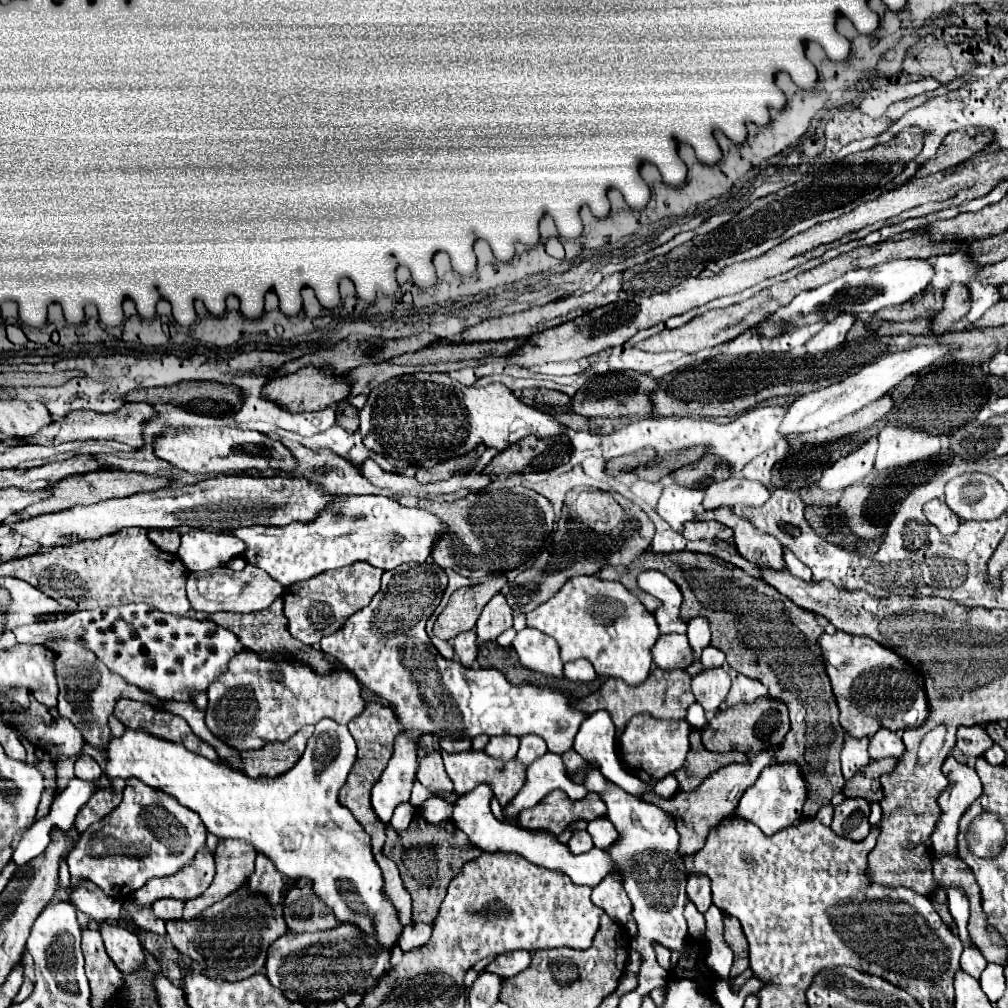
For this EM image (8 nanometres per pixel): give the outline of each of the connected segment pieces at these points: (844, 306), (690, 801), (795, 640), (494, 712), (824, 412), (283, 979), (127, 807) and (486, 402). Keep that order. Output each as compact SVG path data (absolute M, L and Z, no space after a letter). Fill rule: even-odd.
M914 258L894 260L894 262L874 266L874 268L864 268L864 270L850 270L844 276L840 276L820 288L800 292L790 304L778 308L778 312L772 312L770 316L766 316L766 320L762 320L762 324L756 324L754 330L760 336L774 338L778 332L790 332L790 330L796 330L800 326L814 324L814 322L830 322L842 312L854 312L854 314L870 312L870 314L874 314L888 306L900 306L906 300L920 294L928 286L932 274L934 274L934 270L926 260L914 260Z
M768 748L766 752L758 752L752 760L748 760L746 764L728 764L728 766L722 766L718 772L712 772L694 792L684 792L684 790L678 790L672 798L658 798L654 794L644 794L642 800L648 800L648 802L654 802L658 804L660 808L672 812L676 816L676 826L678 826L678 832L680 832L680 846L678 846L678 852L682 856L688 856L688 854L696 854L702 846L704 846L704 840L710 832L710 828L714 828L716 824L720 824L720 820L724 820L726 816L730 816L734 812L734 808L738 806L738 800L742 796L742 792L752 786L756 782L756 778L760 776L760 772L770 766L770 760L774 756L776 748Z
M646 552L636 562L632 562L630 566L602 566L598 576L604 580L620 580L634 596L640 598L640 602L646 606L646 610L654 614L662 606L662 602L658 598L654 598L652 594L644 592L638 586L636 578L648 570L658 570L658 572L666 574L680 588L682 598L684 598L680 620L690 622L692 618L698 618L698 616L706 618L710 624L710 630L712 630L710 644L726 654L726 662L734 670L738 670L750 678L760 680L768 688L768 694L772 698L780 698L788 704L792 728L776 752L776 762L778 764L796 762L800 766L800 772L802 772L802 776L806 776L806 782L808 782L808 796L806 796L806 804L802 810L804 812L802 820L814 818L814 814L822 806L832 804L834 798L842 794L842 788L846 782L842 772L840 772L840 750L844 744L844 730L838 722L838 706L836 706L836 700L834 700L834 694L830 688L830 680L828 680L826 670L824 670L824 660L822 660L822 654L818 648L818 636L824 630L820 628L820 624L814 620L814 616L810 612L792 604L776 588L764 584L762 580L748 576L738 566L726 566L724 568L724 566L716 566L716 564L728 564L728 562L724 562L712 554L698 554L698 552L672 552L672 554L650 554L650 552ZM796 748L804 748L804 754L794 756Z
M430 562L402 564L394 570L388 570L382 574L382 588L372 598L372 602L364 610L352 614L338 632L324 636L320 642L322 652L326 652L342 666L346 666L356 676L356 680L362 686L366 686L370 692L388 700L390 708L398 716L398 722L404 726L404 732L398 734L398 738L394 740L394 752L386 770L382 772L380 780L372 788L372 808L384 824L390 822L390 816L398 804L410 800L414 774L418 770L418 754L416 754L418 742L424 734L436 734L444 738L462 738L464 734L468 738L476 738L478 734L488 734L488 736L536 734L544 738L550 752L564 754L566 750L572 748L574 736L584 720L584 712L574 710L570 706L570 700L552 688L538 688L530 684L512 686L504 678L504 674L496 668L474 670L462 666L458 660L444 660L426 634L426 620L438 608L446 586L448 586L448 576L442 568L438 568L438 564L430 564Z
M916 346L916 348L910 348L910 350L904 350L904 352L896 352L896 354L888 354L888 356L882 356L878 358L876 362L872 364L866 364L862 366L856 374L850 374L846 376L846 380L842 382L836 382L828 388L822 388L822 390L816 390L816 392L810 392L810 394L804 394L800 396L798 400L794 400L788 408L786 408L786 414L784 414L784 420L780 424L780 434L784 436L790 436L790 434L802 434L802 432L814 432L814 430L820 430L820 428L826 428L830 426L832 422L838 422L842 420L844 416L852 414L852 412L858 412L860 408L864 408L866 404L882 398L884 394L888 394L896 384L900 384L906 376L922 370L924 366L928 366L930 362L934 362L936 358L942 358L946 356L946 346Z
M340 924L334 930L324 930L324 932L286 932L280 936L272 948L268 950L268 960L266 960L266 974L272 986L282 990L286 996L292 996L294 1000L316 1000L316 1002L328 1002L328 1000L338 1000L344 994L358 992L364 994L366 990L374 988L378 978L382 976L382 968L388 964L390 956L380 950L374 938L362 934L356 926L352 924Z
M130 778L126 780L124 798L118 808L114 808L106 820L94 822L68 854L66 862L72 876L70 888L84 878L98 884L108 896L124 898L142 888L150 878L170 876L182 870L194 860L194 852L204 846L206 826L196 812L178 804L174 796L148 788L148 784L142 784L138 778ZM92 842L106 842L106 854L92 856Z
M420 372L420 374L406 374L406 376L390 378L388 382L376 386L368 394L366 406L360 410L360 432L362 432L366 448L390 460L390 464L396 470L404 470L408 466L414 466L414 468L434 466L442 460L464 456L466 452L474 450L478 444L484 444L502 452L510 444L516 444L518 440L530 434L538 438L552 438L552 436L566 434L566 430L568 428L560 424L552 414L524 404L504 384L488 384L486 388L462 386L460 382L452 380L448 374L422 374Z

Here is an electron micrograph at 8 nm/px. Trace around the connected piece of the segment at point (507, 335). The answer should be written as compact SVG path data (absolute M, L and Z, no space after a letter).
M616 274L616 276L608 276L604 278L592 292L584 294L584 296L570 296L570 298L562 298L562 300L556 300L556 302L550 302L546 306L532 306L530 310L526 312L518 312L518 314L508 314L508 316L498 316L498 318L490 318L490 320L484 320L472 328L466 328L462 332L462 342L464 344L472 344L472 342L500 342L500 340L514 340L514 338L528 338L532 334L538 334L538 332L544 332L548 328L554 328L562 322L568 322L568 320L574 320L576 316L582 316L598 306L604 306L608 302L614 302L618 298L618 292L620 292L620 276L622 274Z

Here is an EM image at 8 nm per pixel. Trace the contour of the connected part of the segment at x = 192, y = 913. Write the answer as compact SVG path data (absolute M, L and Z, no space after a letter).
M220 840L214 852L216 876L202 896L184 904L182 920L194 920L202 910L238 890L254 872L254 858L256 850L252 844L246 844L244 840Z

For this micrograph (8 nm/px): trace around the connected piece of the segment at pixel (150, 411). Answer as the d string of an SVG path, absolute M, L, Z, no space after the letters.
M128 402L110 414L78 410L78 412L70 412L70 416L66 416L64 420L54 422L48 428L40 430L36 436L22 438L22 440L32 442L32 444L62 444L62 442L70 442L70 440L116 440L116 442L124 442L134 448L142 448L144 446L142 424L156 416L158 416L158 410L144 402Z

